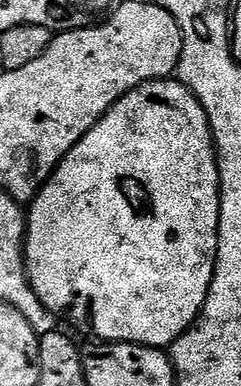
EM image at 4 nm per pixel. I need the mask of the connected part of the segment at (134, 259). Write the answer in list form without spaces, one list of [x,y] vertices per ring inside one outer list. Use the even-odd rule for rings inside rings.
[[[169,77],[166,79],[155,79],[149,83],[138,85],[130,93],[126,93],[121,99],[112,106],[107,113],[100,118],[97,123],[82,136],[74,145],[74,149],[70,149],[70,153],[62,162],[56,166],[54,172],[44,186],[40,188],[40,192],[36,198],[32,200],[26,211],[26,234],[24,237],[24,267],[28,270],[28,280],[34,289],[34,293],[42,301],[42,305],[46,309],[50,309],[61,320],[69,319],[74,326],[80,331],[89,331],[91,338],[96,341],[105,343],[140,343],[144,347],[158,347],[161,349],[171,348],[173,341],[178,337],[182,337],[182,333],[186,333],[199,317],[204,302],[208,296],[208,290],[212,284],[212,278],[216,272],[216,254],[218,253],[218,237],[220,236],[220,162],[216,159],[216,142],[212,140],[212,126],[206,117],[206,109],[202,109],[202,105],[190,88],[181,83],[179,78]]]

